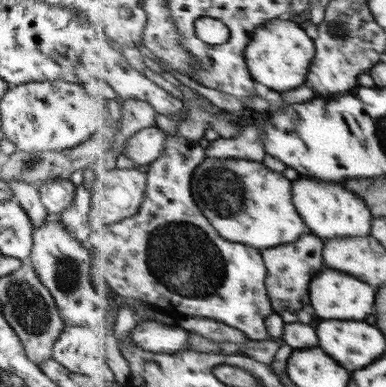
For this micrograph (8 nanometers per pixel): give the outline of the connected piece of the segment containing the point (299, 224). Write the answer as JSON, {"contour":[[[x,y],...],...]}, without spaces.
{"contour":[[[207,157],[196,169],[192,186],[201,209],[209,213],[213,225],[217,225],[221,235],[229,237],[229,241],[241,241],[263,251],[293,244],[309,229],[293,203],[293,181],[269,169],[265,163]]]}

